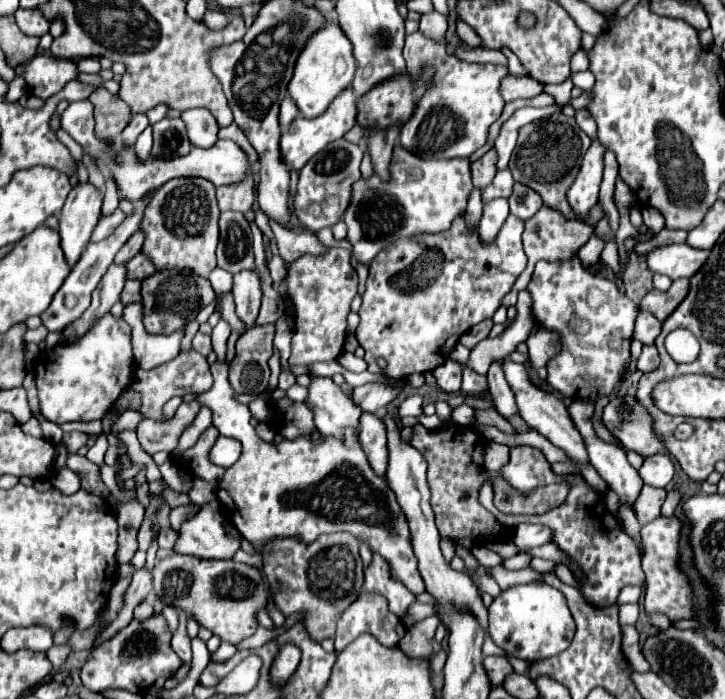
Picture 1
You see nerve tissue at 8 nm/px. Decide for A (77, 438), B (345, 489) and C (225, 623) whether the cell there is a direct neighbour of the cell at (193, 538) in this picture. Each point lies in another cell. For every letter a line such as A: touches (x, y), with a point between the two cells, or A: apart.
A: apart
B: touches (220, 507)
C: touches (203, 558)

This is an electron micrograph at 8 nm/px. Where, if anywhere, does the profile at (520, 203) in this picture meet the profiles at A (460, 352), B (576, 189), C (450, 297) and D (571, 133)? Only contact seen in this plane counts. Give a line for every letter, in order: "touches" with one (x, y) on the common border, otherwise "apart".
A: apart
B: apart
C: touches (517, 216)
D: touches (533, 189)

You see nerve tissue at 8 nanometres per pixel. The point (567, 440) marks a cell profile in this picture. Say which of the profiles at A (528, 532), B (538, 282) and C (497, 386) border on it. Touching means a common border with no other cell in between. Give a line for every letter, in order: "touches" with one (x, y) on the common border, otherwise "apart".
A: apart
B: touches (561, 395)
C: touches (509, 385)

